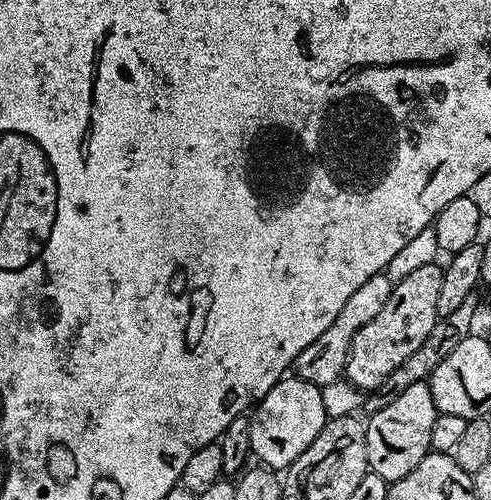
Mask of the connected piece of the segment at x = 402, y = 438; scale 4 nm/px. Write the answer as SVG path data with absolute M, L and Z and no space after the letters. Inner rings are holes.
M424 382L409 386L402 394L397 394L389 406L370 413L366 421L367 430L367 467L388 482L405 478L421 458L431 451L433 422L437 413L430 383Z

